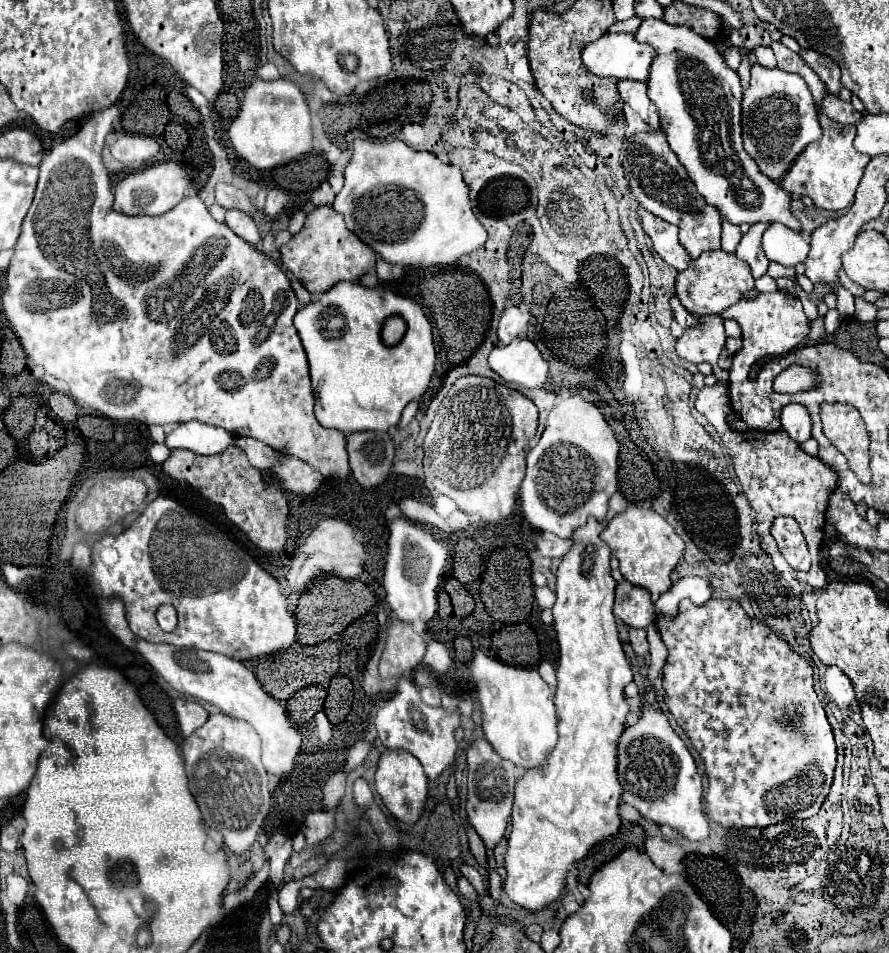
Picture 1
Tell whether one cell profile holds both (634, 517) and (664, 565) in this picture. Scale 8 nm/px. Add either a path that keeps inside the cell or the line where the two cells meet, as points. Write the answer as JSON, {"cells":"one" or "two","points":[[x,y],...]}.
{"cells":"one","points":[[650,527],[665,563]]}

